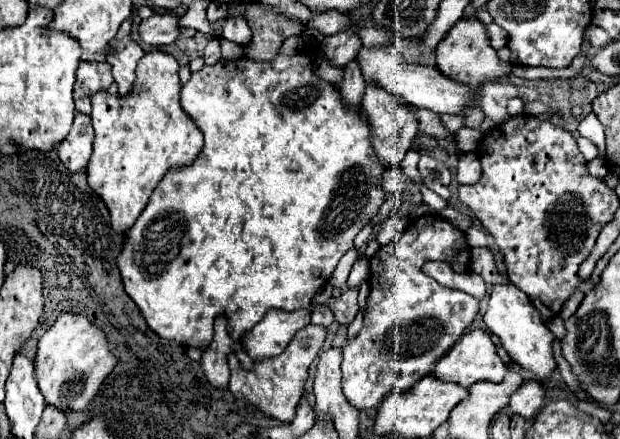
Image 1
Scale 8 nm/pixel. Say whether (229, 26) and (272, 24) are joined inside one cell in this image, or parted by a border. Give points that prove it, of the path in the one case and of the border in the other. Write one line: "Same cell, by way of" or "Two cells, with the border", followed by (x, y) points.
Two cells, with the border (245, 47), (248, 46), (248, 44), (250, 44), (252, 39), (252, 31), (249, 27), (248, 20), (246, 20), (246, 18)

